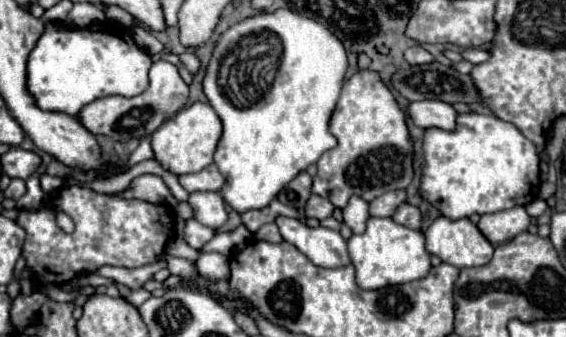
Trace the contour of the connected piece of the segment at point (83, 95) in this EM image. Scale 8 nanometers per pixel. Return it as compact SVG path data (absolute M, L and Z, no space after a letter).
M112 22L93 23L85 28L70 28L59 23L45 23L45 31L35 43L33 51L27 59L27 91L33 95L35 105L43 111L65 113L75 117L85 105L95 99L121 95L121 97L137 97L149 87L149 69L153 65L149 53L139 49L133 41L131 31L124 27L112 29Z

